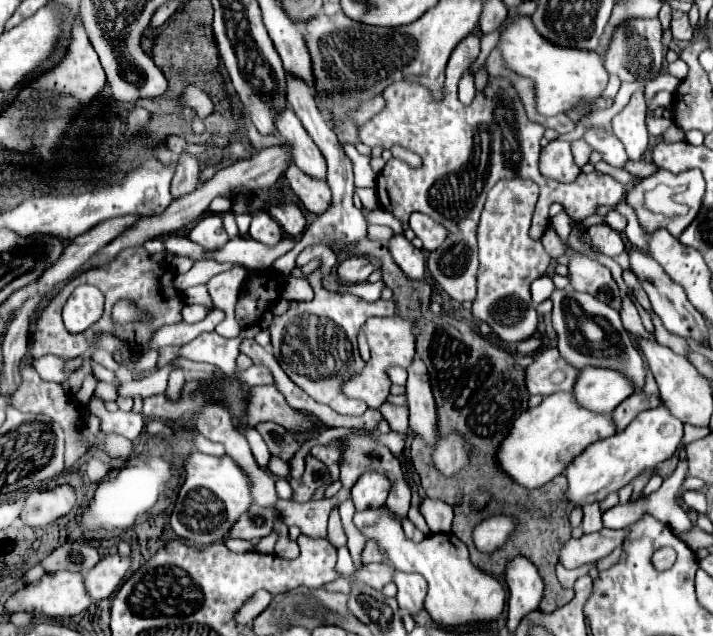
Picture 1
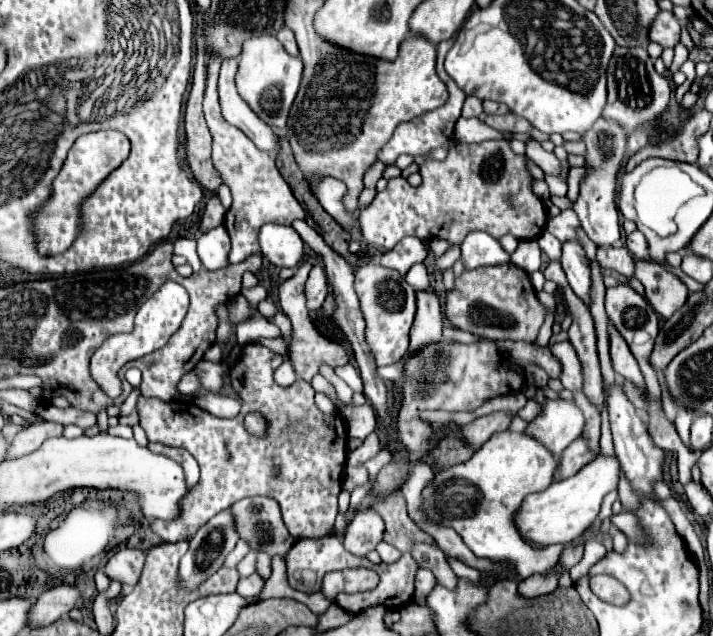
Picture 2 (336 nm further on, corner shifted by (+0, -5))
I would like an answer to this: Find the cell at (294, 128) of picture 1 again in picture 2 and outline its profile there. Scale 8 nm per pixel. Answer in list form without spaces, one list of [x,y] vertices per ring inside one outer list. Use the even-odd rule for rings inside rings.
[[[258,36],[248,38],[240,52],[238,72],[236,72],[236,88],[240,96],[250,104],[260,120],[264,120],[270,128],[278,130],[286,126],[290,106],[296,98],[302,76],[302,60],[286,54],[284,46],[276,36]]]

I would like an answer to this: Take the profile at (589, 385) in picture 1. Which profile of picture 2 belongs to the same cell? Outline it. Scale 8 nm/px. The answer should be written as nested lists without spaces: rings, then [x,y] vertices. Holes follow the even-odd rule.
[[[548,400],[544,410],[526,426],[524,434],[538,438],[556,456],[574,442],[584,428],[584,416],[568,400]]]

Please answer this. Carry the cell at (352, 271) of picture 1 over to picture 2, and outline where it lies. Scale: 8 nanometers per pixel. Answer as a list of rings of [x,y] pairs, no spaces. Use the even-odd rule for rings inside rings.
[[[314,266],[306,282],[306,308],[318,312],[326,298],[326,274],[322,266]]]

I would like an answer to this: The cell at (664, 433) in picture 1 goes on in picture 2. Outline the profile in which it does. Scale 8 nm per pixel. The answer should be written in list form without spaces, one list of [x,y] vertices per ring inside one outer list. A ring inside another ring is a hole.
[[[600,456],[590,464],[586,464],[578,474],[560,482],[552,482],[542,492],[530,494],[518,508],[518,514],[514,514],[514,526],[518,534],[524,538],[524,542],[532,542],[538,546],[550,544],[564,546],[570,540],[578,538],[596,520],[602,498],[618,486],[618,470],[620,470],[618,458]]]

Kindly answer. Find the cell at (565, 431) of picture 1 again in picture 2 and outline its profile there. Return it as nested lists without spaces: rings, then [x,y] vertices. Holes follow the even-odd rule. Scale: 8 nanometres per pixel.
[[[510,430],[498,432],[470,460],[436,472],[430,486],[422,490],[422,510],[430,522],[452,526],[476,556],[508,562],[514,576],[546,574],[556,566],[562,546],[532,548],[516,532],[512,514],[528,494],[542,492],[552,484],[556,468],[558,458],[534,438]]]

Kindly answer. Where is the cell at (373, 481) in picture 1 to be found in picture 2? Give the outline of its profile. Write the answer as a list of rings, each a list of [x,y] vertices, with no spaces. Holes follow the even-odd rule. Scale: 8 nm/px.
[[[374,508],[362,510],[354,516],[350,528],[346,528],[344,548],[350,554],[362,558],[368,552],[376,550],[376,546],[382,542],[382,534],[384,534],[384,522],[378,516],[378,512]]]

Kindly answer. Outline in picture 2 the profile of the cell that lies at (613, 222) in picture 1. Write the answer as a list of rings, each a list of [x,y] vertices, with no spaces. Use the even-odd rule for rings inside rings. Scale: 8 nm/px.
[[[632,232],[626,236],[626,248],[628,252],[638,258],[638,260],[652,260],[650,258],[650,252],[648,252],[648,246],[646,246],[646,238],[642,232]]]

